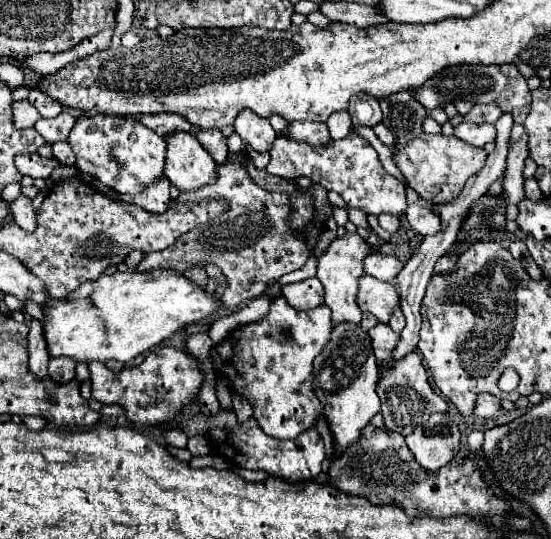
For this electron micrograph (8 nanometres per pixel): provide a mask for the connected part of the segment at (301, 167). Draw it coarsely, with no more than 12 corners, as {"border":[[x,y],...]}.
{"border":[[356,132],[318,148],[278,136],[266,172],[306,176],[366,214],[402,214],[406,186]]}

